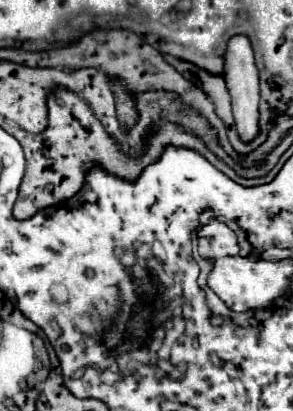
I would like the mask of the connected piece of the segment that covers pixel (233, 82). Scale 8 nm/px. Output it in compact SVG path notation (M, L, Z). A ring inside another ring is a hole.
M236 34L228 40L228 48L224 54L224 82L232 98L232 110L236 118L236 128L242 140L252 140L258 134L258 102L260 102L260 92L258 92L258 68L254 64L254 52L250 46L248 36Z

